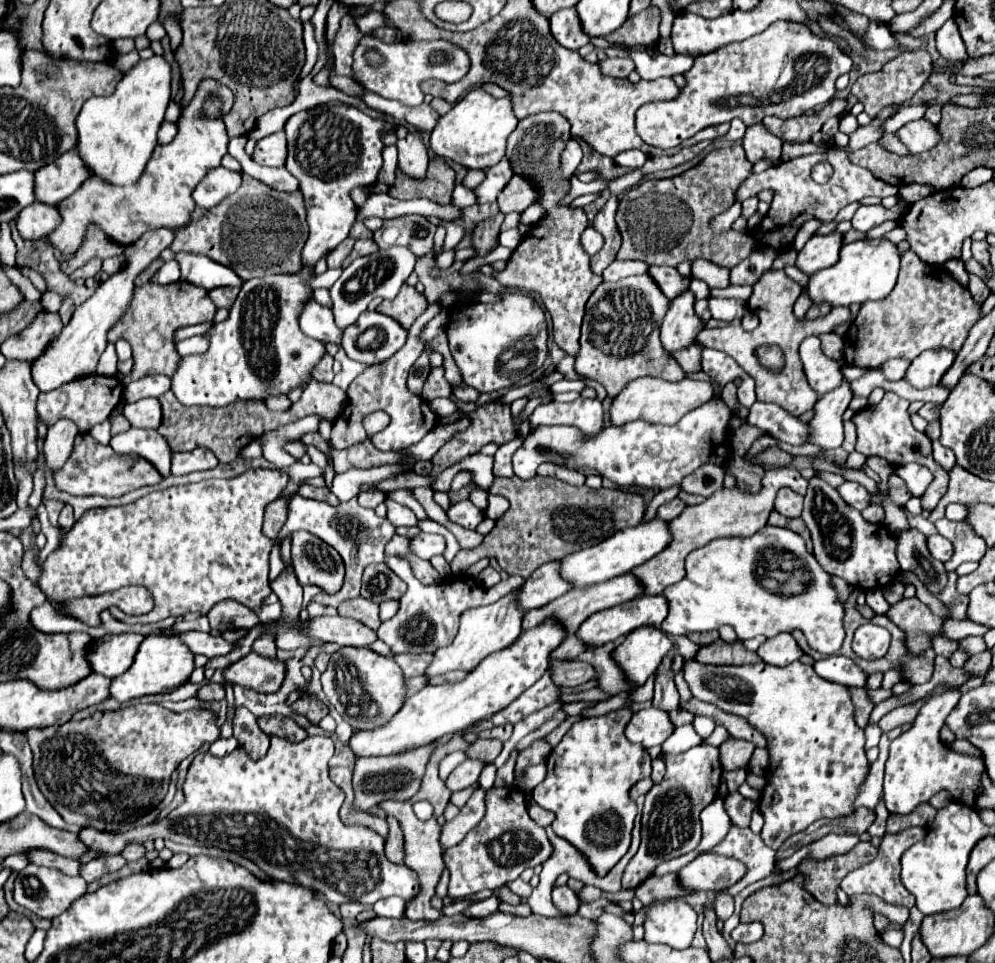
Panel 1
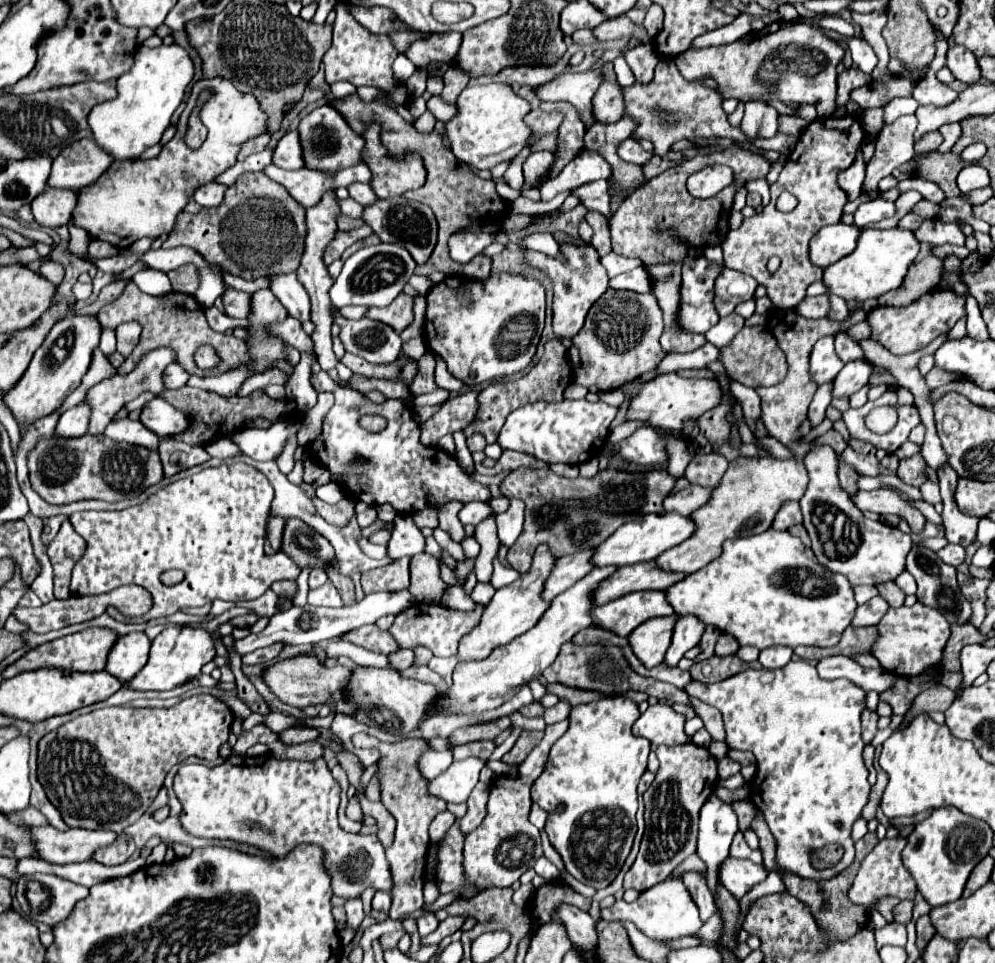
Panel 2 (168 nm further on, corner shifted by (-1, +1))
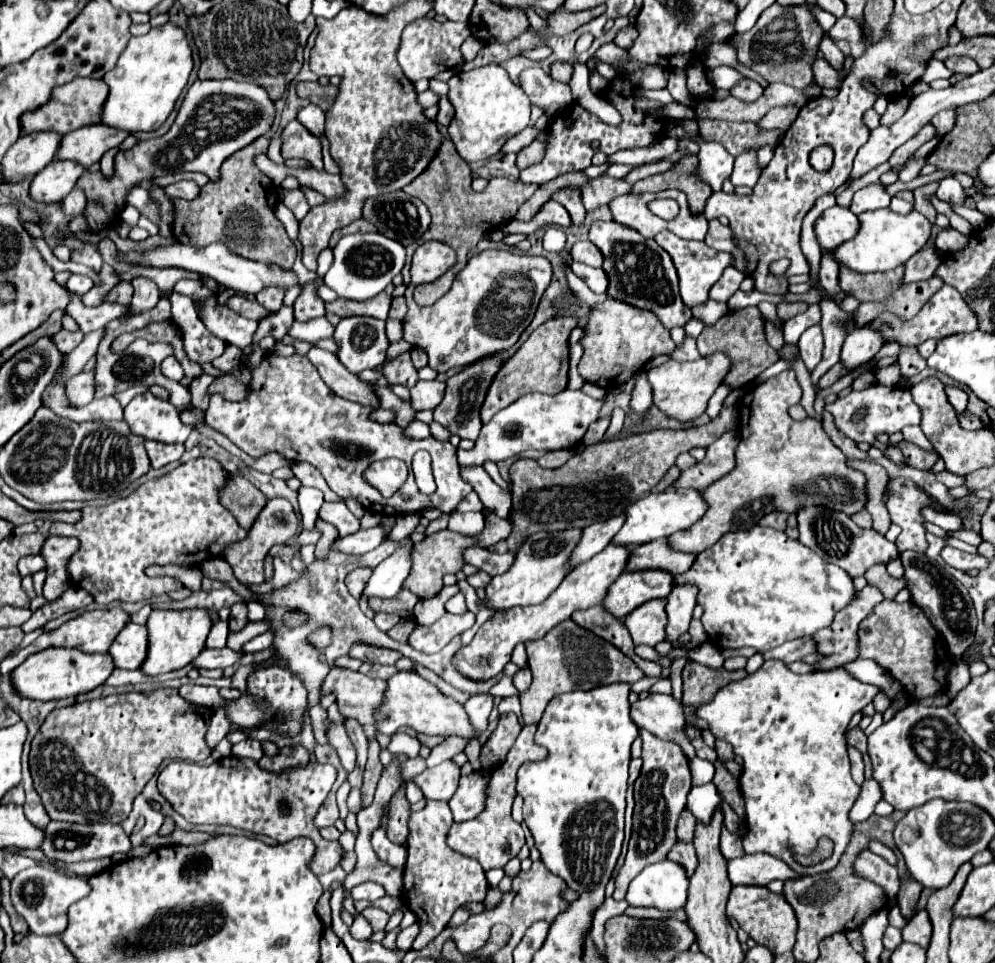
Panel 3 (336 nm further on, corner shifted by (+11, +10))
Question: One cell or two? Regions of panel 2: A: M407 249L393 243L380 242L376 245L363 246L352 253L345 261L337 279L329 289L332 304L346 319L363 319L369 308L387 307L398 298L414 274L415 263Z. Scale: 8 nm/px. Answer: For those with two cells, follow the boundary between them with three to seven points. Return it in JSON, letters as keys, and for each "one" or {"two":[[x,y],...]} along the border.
{"A":{"two":[[369,307],[347,303],[339,310]]}}

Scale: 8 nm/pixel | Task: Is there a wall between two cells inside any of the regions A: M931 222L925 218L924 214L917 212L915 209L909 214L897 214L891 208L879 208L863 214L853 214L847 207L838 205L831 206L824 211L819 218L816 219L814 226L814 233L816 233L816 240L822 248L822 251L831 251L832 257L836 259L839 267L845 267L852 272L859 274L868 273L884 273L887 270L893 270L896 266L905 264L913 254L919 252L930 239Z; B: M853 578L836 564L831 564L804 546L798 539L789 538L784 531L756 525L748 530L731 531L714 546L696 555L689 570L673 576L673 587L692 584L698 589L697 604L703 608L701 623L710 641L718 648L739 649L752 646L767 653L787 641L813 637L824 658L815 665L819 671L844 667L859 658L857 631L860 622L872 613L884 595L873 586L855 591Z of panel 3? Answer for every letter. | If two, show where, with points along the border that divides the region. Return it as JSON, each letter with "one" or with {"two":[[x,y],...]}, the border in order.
{"A":{"two":[[857,215],[858,229],[855,234],[831,251]]},"B":{"two":[[855,591],[845,606],[834,615],[831,622],[812,636]]}}

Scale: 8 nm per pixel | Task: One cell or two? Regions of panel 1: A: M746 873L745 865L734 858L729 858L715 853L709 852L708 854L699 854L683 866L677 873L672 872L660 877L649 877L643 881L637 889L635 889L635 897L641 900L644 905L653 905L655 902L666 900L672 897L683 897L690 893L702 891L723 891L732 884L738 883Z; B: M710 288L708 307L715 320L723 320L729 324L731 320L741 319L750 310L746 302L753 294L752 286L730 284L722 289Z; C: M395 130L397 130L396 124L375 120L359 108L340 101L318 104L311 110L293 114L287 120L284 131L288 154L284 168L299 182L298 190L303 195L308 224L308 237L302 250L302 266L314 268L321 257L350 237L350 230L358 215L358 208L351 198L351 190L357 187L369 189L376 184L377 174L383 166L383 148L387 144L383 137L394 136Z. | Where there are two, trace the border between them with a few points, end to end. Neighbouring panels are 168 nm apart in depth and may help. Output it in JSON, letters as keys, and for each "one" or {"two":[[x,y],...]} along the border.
{"A":{"two":[[676,873],[676,884],[682,890],[686,890],[689,893]]},"B":{"two":[[710,297],[733,297],[745,302]]},"C":"one"}

